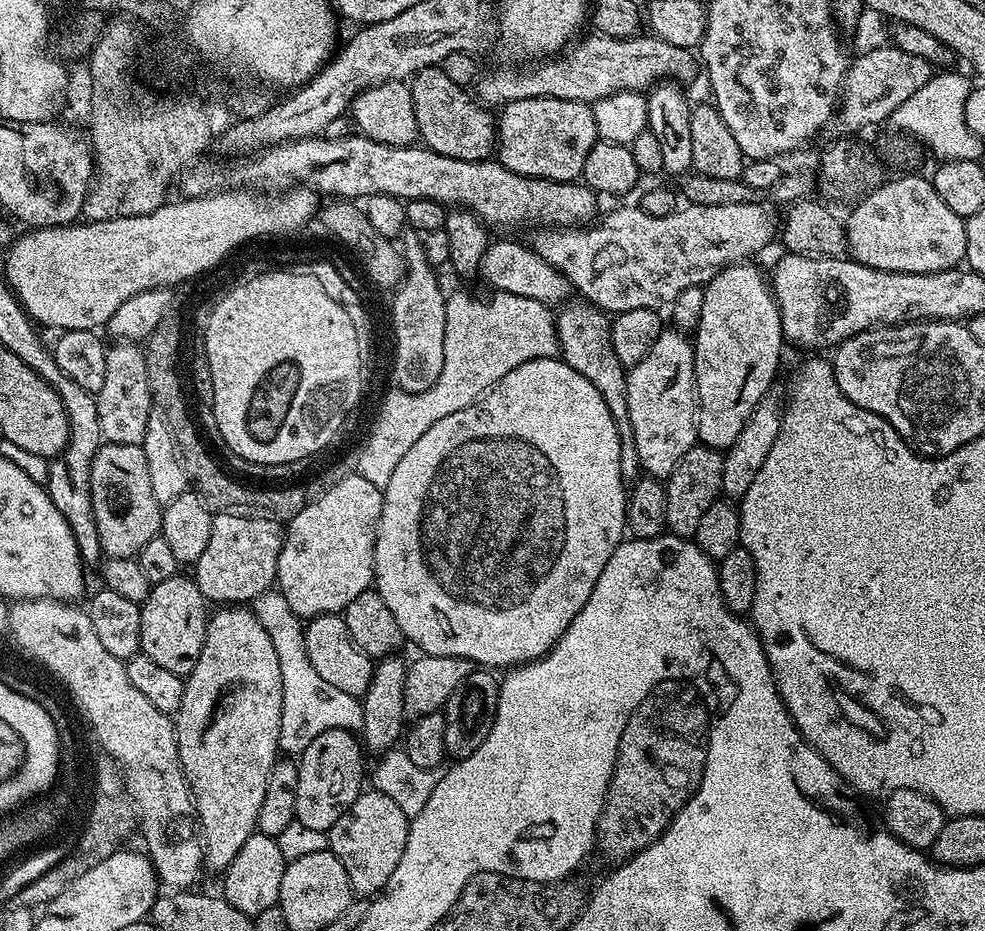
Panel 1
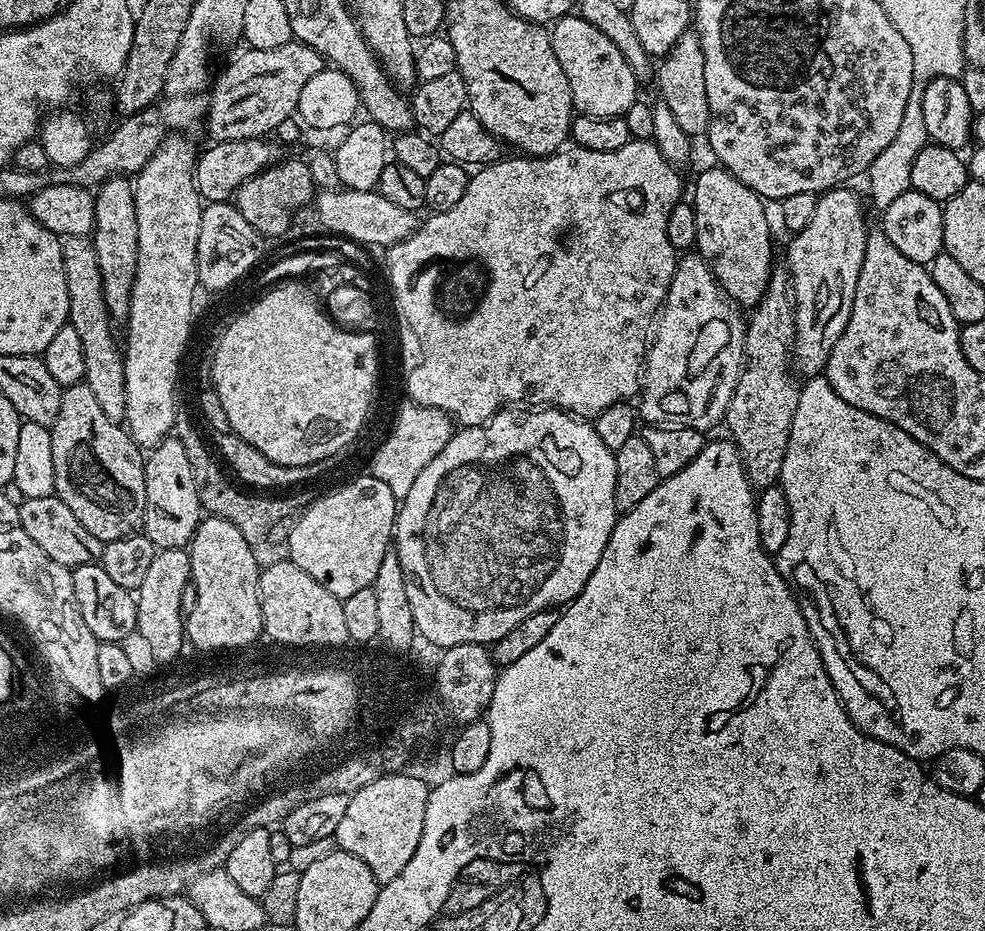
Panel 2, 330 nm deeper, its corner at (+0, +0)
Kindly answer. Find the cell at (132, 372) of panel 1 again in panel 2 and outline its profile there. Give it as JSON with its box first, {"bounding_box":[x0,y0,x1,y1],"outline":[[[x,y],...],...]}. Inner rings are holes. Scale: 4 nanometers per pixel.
{"bounding_box":[60,236,126,422],"outline":[[[69,236],[60,245],[62,266],[66,274],[66,294],[70,294],[68,323],[78,330],[82,338],[82,354],[86,354],[86,370],[83,383],[90,386],[94,398],[102,405],[106,418],[117,422],[126,414],[126,374],[121,345],[112,337],[114,321],[108,315],[102,294],[102,274],[98,270],[98,258],[94,254],[91,239],[86,236]]]}

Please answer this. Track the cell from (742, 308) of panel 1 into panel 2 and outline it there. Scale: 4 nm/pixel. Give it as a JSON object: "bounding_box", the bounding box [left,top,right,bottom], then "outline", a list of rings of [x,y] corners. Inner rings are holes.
{"bounding_box":[690,166,772,310],"outline":[[[719,166],[708,168],[696,180],[692,188],[690,203],[698,218],[698,238],[695,251],[710,266],[714,278],[731,300],[736,301],[741,309],[748,310],[764,297],[768,289],[768,279],[772,277],[772,228],[768,225],[768,216],[764,213],[765,201],[750,186],[738,182],[734,174]]]}

